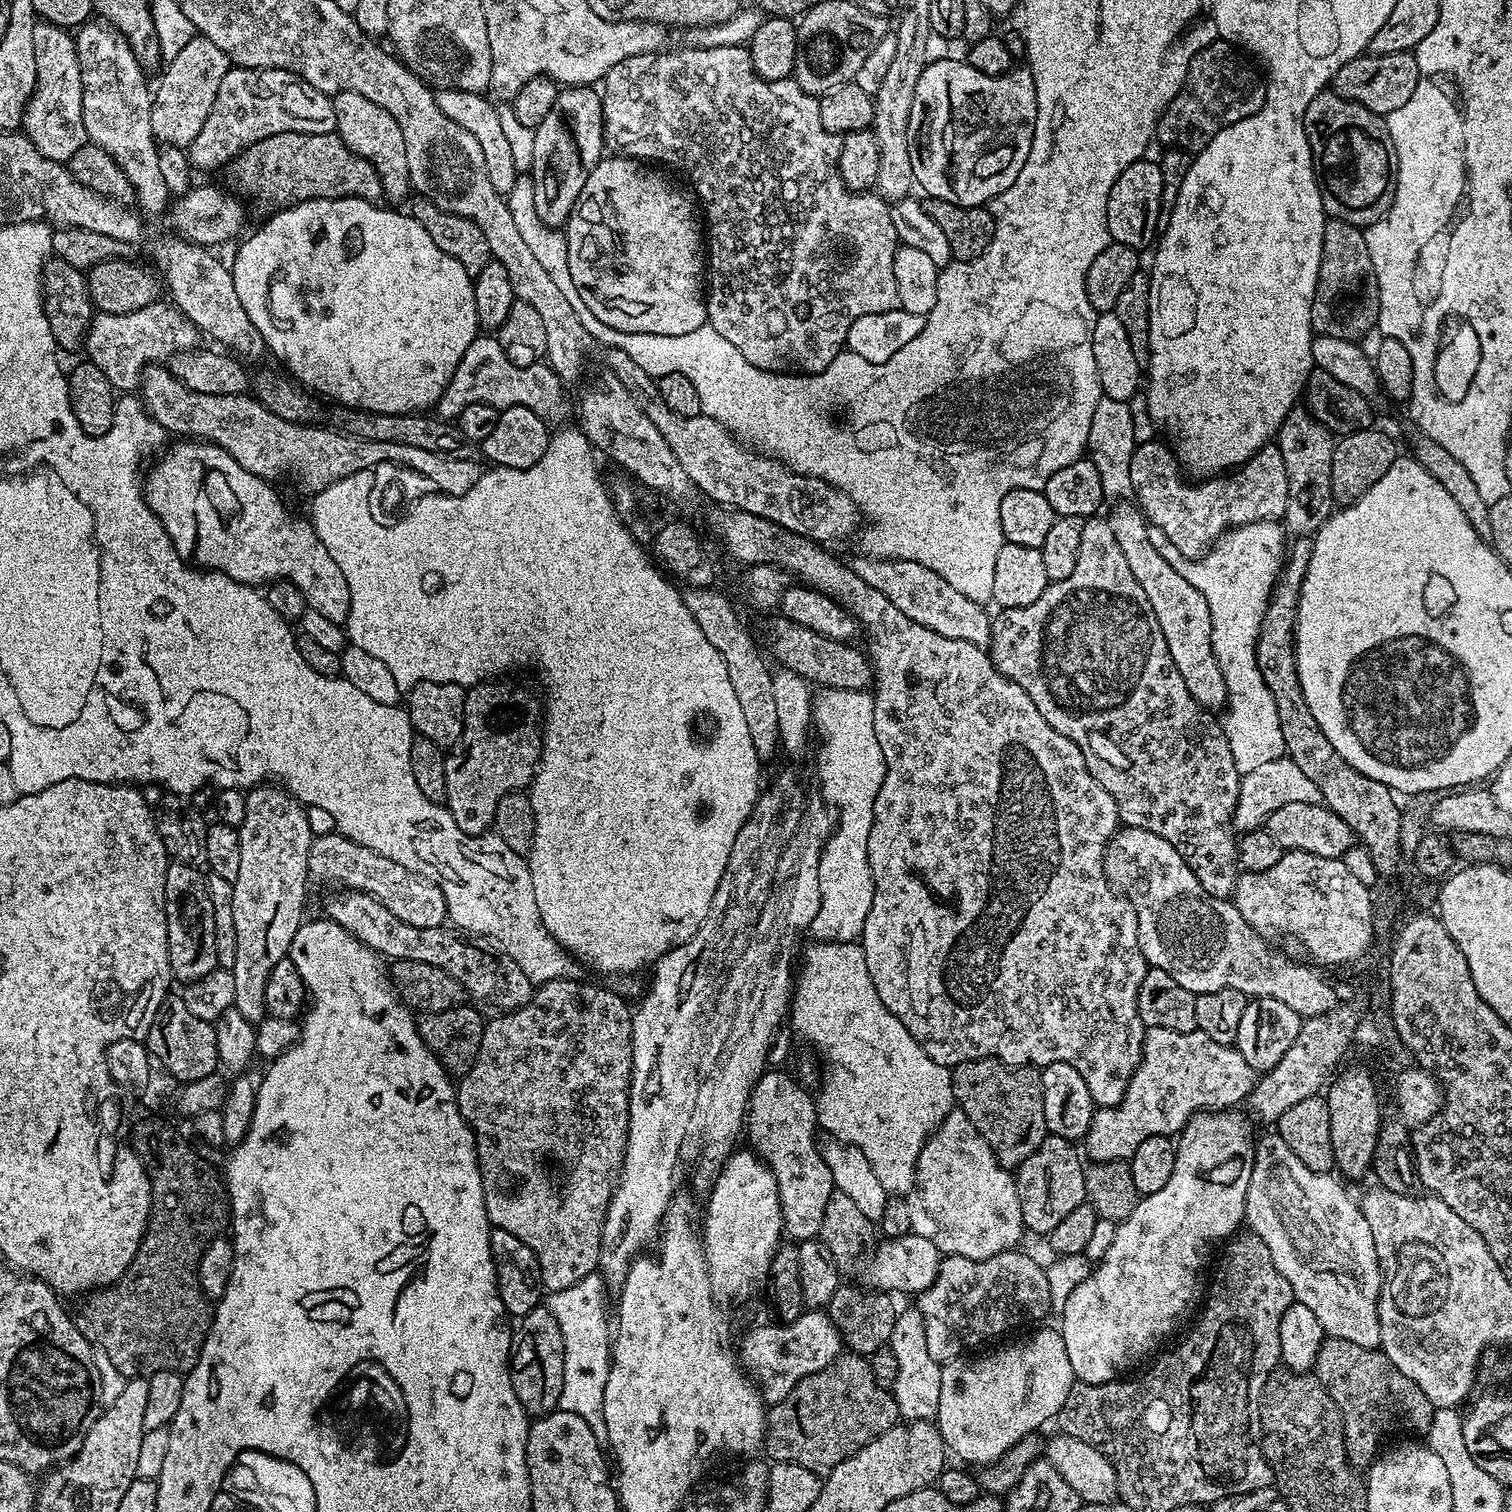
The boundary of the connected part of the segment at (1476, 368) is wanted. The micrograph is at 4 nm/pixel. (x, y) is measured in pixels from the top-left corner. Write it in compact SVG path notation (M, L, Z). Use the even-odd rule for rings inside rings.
M1444 312L1440 320L1436 320L1436 336L1432 336L1432 360L1428 360L1432 368L1428 368L1428 392L1432 392L1432 400L1436 404L1444 404L1444 408L1456 408L1456 404L1464 404L1468 400L1468 392L1472 392L1472 384L1476 384L1476 376L1480 376L1480 364L1484 364L1484 344L1480 344L1480 332L1476 332L1476 324L1464 316L1464 312Z

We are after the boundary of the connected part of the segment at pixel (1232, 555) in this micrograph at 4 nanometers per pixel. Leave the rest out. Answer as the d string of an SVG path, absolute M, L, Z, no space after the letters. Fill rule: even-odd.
M1259 520L1229 528L1199 558L1184 557L1165 537L1156 540L1156 544L1160 544L1158 554L1162 554L1162 558L1206 598L1206 606L1210 606L1214 658L1218 658L1218 670L1222 670L1228 695L1222 723L1230 742L1230 754L1234 754L1234 766L1243 774L1285 755L1274 694L1266 682L1262 682L1262 670L1258 670L1256 661L1262 618L1286 554L1286 536L1281 525L1274 520Z

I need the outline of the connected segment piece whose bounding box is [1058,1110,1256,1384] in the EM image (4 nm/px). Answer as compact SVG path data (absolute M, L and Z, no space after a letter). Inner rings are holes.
M1240 1110L1196 1113L1179 1133L1170 1182L1166 1182L1158 1194L1140 1198L1134 1212L1117 1223L1110 1250L1106 1250L1088 1277L1078 1282L1059 1317L1058 1331L1066 1342L1073 1377L1079 1383L1105 1384L1127 1373L1124 1371L1134 1367L1143 1356L1151 1357L1157 1351L1155 1348L1192 1311L1192 1315L1197 1311L1202 1296L1200 1279L1212 1247L1227 1241L1246 1220L1246 1190L1256 1157L1256 1140L1251 1127L1249 1117Z

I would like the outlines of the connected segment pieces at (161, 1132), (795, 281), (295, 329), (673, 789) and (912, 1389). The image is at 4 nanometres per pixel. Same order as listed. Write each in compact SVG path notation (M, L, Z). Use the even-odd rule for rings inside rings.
M140 1120L132 1128L132 1144L140 1151L140 1160L144 1163L144 1168L148 1171L146 1176L147 1183L152 1186L152 1214L148 1217L148 1228L144 1232L144 1239L140 1241L140 1249L136 1252L136 1257L132 1260L124 1277L117 1280L114 1286L109 1286L103 1290L96 1290L87 1297L88 1300L80 1308L80 1313L75 1313L76 1329L84 1335L88 1343L102 1346L102 1350L106 1350L106 1354L110 1358L110 1362L114 1362L114 1366L120 1368L120 1373L125 1378L144 1378L154 1375L162 1370L170 1370L187 1374L192 1371L193 1366L200 1361L200 1351L204 1345L204 1340L208 1336L208 1331L212 1325L212 1314L214 1311L213 1301L208 1301L205 1289L200 1287L200 1259L209 1244L221 1235L220 1232L229 1227L230 1216L228 1206L228 1190L224 1187L224 1177L221 1169L216 1168L208 1160L203 1160L186 1141L180 1137L180 1132L176 1128L171 1128L164 1120Z
M738 44L734 46L718 46L717 48L687 47L688 48L682 49L681 52L661 50L659 52L638 54L634 58L626 58L622 62L618 62L618 66L614 66L610 69L602 81L605 145L607 145L609 149L612 148L611 151L613 153L629 157L633 160L641 162L656 162L652 160L661 160L664 164L673 164L674 167L681 168L681 170L688 175L688 180L692 183L693 188L691 188L691 191L698 197L699 203L702 205L703 215L706 217L706 264L710 269L706 276L706 303L708 306L708 323L712 325L712 328L718 330L718 334L722 334L722 338L726 338L726 342L731 342L731 344L738 349L738 354L742 354L742 358L746 358L751 364L759 368L768 370L776 366L779 360L793 360L793 362L800 367L797 369L803 370L805 373L815 374L817 372L824 372L826 366L830 366L830 362L834 362L836 355L845 347L850 326L854 326L854 322L858 322L858 318L862 318L862 314L882 314L886 310L890 310L898 305L898 285L894 283L894 254L898 247L898 241L896 239L896 231L894 230L889 201L882 199L875 191L851 192L850 189L844 185L840 177L839 166L841 137L837 135L837 133L826 130L826 126L822 126L819 99L798 87L795 79L764 80L761 76L757 76L755 70L752 68L752 59L750 58L747 47Z
M347 196L333 200L307 200L290 208L273 211L273 216L237 250L236 261L231 261L230 269L235 289L238 290L239 301L249 315L250 322L258 328L258 333L265 340L267 351L272 356L276 355L289 368L287 371L305 389L313 393L321 392L322 395L345 404L345 409L348 410L378 414L420 414L439 402L458 362L462 362L462 354L466 354L466 350L478 335L472 289L473 277L469 276L466 270L462 270L461 264L454 262L454 258L438 250L434 238L426 234L426 230L411 214L407 211L391 212L384 207L366 202L362 198Z
M564 426L559 429L560 432L551 437L548 442L548 452L541 460L534 462L534 466L529 468L497 468L485 471L484 476L466 494L456 496L452 500L424 500L412 516L408 516L405 524L400 524L400 528L395 528L392 532L384 532L384 528L376 528L372 520L368 520L368 476L359 476L359 474L350 474L348 478L334 481L330 486L326 486L322 491L315 493L312 504L312 516L310 523L316 529L318 538L326 550L330 550L330 558L338 562L338 570L342 570L342 575L346 577L346 586L350 586L350 614L346 621L346 636L350 641L351 647L361 648L366 654L378 658L378 662L384 663L390 674L394 674L394 682L402 690L414 687L418 682L446 682L447 684L459 684L461 686L471 686L481 682L491 681L493 678L500 678L508 668L508 648L520 660L525 660L528 664L536 667L536 672L540 675L540 680L544 683L544 692L542 691L542 747L540 750L540 762L536 769L536 774L532 778L530 785L530 795L532 805L534 806L534 842L532 849L529 850L526 857L528 869L534 882L534 902L538 902L538 914L546 926L546 930L557 942L563 946L581 965L593 968L596 972L640 972L644 967L655 965L671 948L676 948L684 944L698 930L698 926L706 918L710 910L710 902L714 902L714 890L718 890L718 882L722 882L722 874L726 870L726 862L730 858L730 850L734 850L734 838L738 838L738 830L750 818L752 808L756 805L756 799L760 797L762 783L760 784L760 768L762 762L756 757L754 742L750 742L750 734L746 722L742 719L742 706L738 706L738 698L734 694L734 686L730 686L730 678L726 670L726 662L722 662L722 654L706 642L698 622L686 610L683 602L672 604L672 592L668 589L669 581L665 573L658 570L657 565L650 559L649 553L632 537L632 532L623 524L621 517L616 511L616 505L612 502L609 489L604 488L600 481L600 472L596 469L597 457L594 455L594 449L580 431L579 427Z
M915 1306L901 1307L897 1311L894 1334L890 1334L888 1346L892 1348L895 1361L898 1362L898 1374L890 1391L898 1402L901 1417L905 1421L935 1421L938 1394L942 1390L942 1365L930 1358L930 1349L926 1347L926 1326L922 1322L922 1314Z

